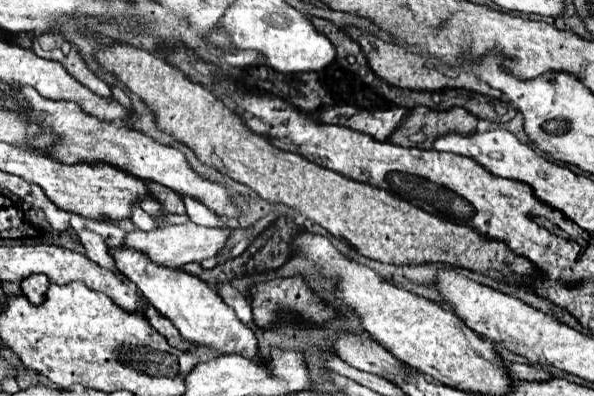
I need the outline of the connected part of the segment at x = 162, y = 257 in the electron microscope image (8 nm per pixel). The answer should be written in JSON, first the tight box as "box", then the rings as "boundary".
{"box":[120,222,230,268],"boundary":[[[186,222],[186,224],[156,228],[156,230],[150,230],[150,232],[142,232],[142,230],[130,232],[124,238],[124,242],[120,244],[120,248],[134,248],[134,250],[146,254],[156,264],[178,268],[178,266],[188,264],[188,262],[202,262],[206,258],[214,258],[224,248],[228,234],[230,234],[230,230],[206,228],[206,226],[198,226],[194,222]]]}

